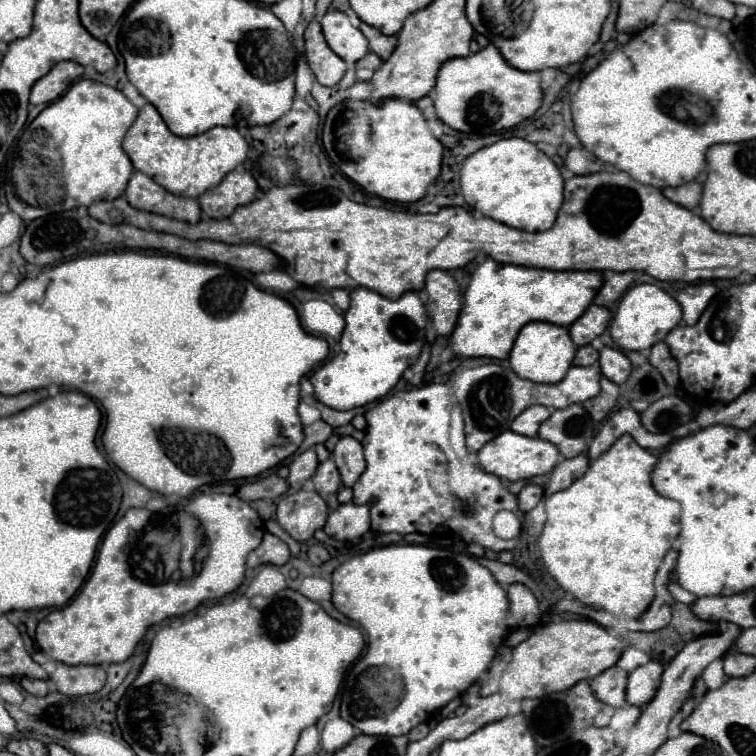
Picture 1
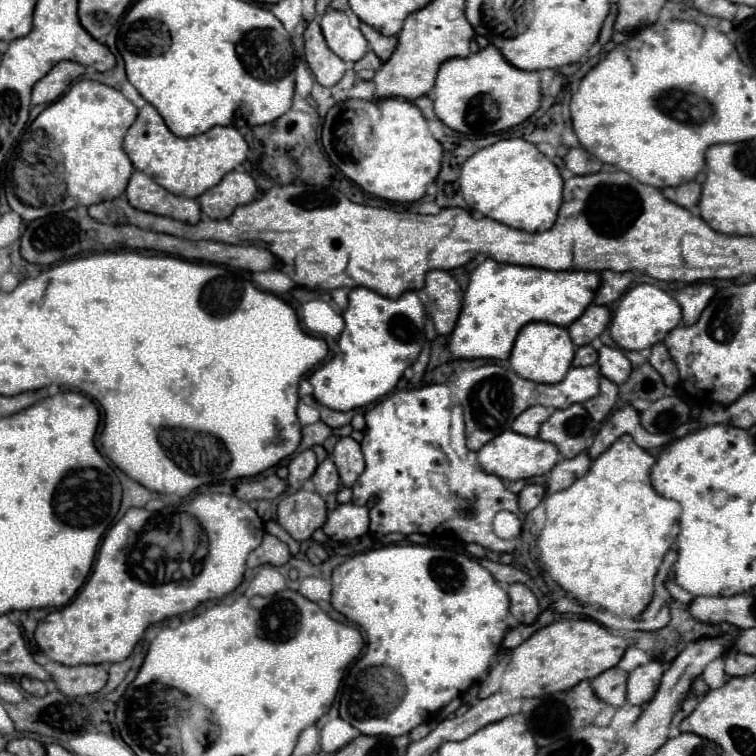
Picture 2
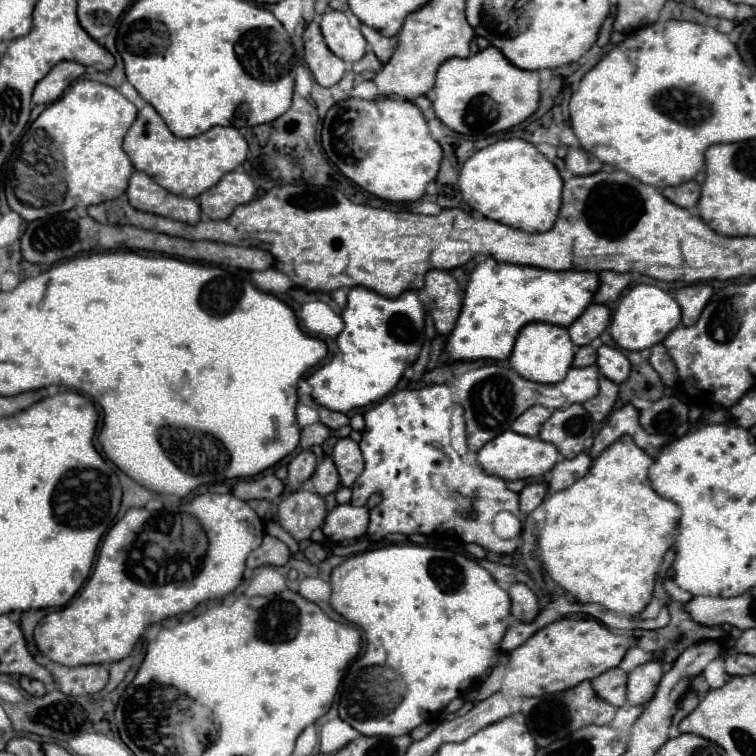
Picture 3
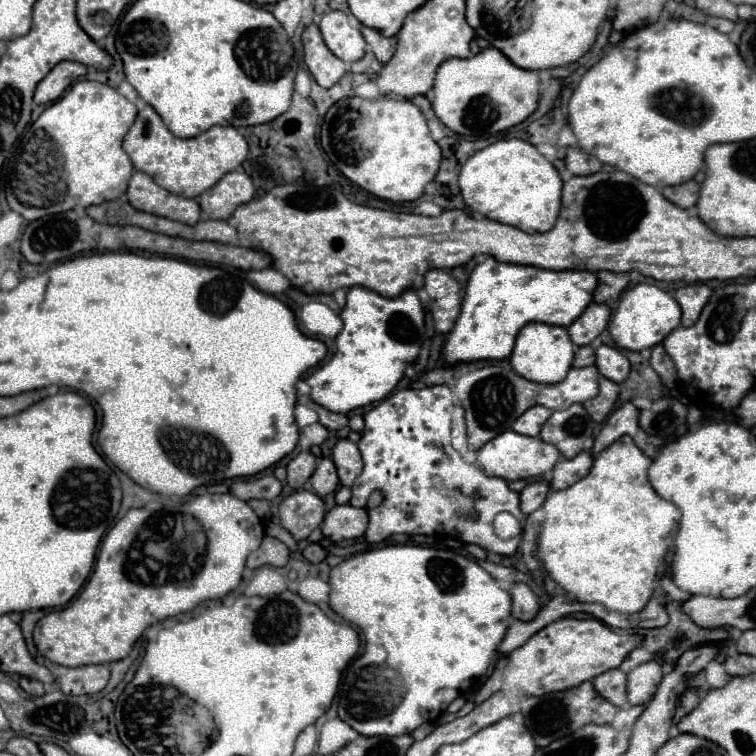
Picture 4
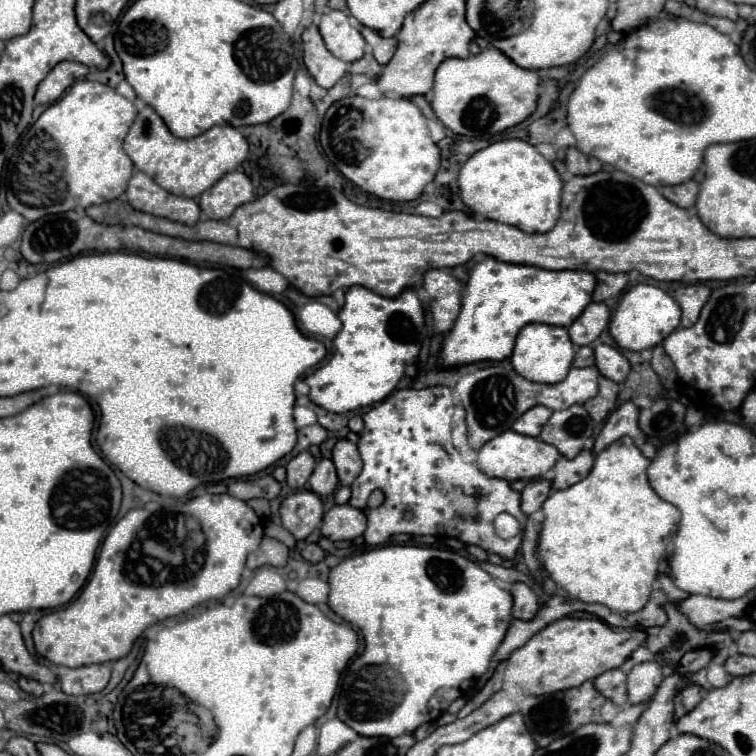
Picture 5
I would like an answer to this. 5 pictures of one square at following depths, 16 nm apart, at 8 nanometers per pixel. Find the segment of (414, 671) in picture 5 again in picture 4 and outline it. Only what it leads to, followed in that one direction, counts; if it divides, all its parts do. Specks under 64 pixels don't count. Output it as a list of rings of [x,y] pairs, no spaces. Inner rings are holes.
[[[385,544],[351,555],[348,560],[340,562],[336,568],[330,570],[330,608],[336,614],[340,614],[346,622],[350,622],[352,626],[362,628],[362,634],[366,640],[364,654],[358,656],[346,668],[346,674],[340,682],[338,718],[344,720],[348,726],[352,726],[356,732],[360,732],[362,736],[390,736],[390,738],[394,738],[394,736],[402,736],[402,734],[412,734],[420,724],[434,722],[436,718],[440,718],[440,714],[448,708],[448,704],[452,700],[456,700],[458,696],[466,696],[474,688],[474,684],[480,680],[480,676],[486,674],[486,670],[498,650],[496,646],[500,646],[500,642],[504,640],[504,634],[508,630],[508,620],[512,614],[510,612],[512,610],[512,596],[508,596],[508,592],[504,588],[500,588],[498,582],[478,562],[474,562],[458,552],[416,544]]]

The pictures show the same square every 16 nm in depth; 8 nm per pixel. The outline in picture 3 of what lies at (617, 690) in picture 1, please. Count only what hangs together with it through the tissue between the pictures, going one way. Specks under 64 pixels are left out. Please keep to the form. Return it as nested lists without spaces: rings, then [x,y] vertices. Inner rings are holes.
[[[612,668],[592,680],[594,690],[598,692],[600,698],[614,706],[624,706],[626,704],[626,672],[620,668]]]

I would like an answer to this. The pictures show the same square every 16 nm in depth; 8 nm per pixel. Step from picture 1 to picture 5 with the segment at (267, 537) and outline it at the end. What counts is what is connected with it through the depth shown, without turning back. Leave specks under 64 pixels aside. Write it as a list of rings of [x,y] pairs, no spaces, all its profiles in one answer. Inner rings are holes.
[[[264,538],[260,548],[248,556],[246,566],[250,570],[260,568],[260,566],[276,566],[278,568],[278,566],[286,566],[286,562],[288,562],[288,548],[274,538]]]

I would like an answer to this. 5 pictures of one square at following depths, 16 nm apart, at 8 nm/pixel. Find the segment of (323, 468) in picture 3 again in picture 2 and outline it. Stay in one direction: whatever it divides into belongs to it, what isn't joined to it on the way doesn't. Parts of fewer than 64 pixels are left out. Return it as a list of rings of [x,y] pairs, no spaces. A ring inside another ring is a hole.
[[[326,458],[324,462],[318,464],[314,476],[310,478],[312,484],[314,484],[314,490],[320,494],[320,496],[328,496],[332,492],[338,490],[340,486],[340,478],[338,478],[338,470],[334,466],[334,462],[330,458]]]

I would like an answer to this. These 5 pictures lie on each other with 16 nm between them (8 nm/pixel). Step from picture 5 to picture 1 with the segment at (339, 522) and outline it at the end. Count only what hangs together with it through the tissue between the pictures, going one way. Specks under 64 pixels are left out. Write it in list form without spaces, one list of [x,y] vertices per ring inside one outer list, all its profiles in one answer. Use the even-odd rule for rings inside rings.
[[[352,502],[340,504],[330,512],[324,532],[334,540],[352,540],[360,538],[370,530],[370,512],[368,506],[356,506]]]

